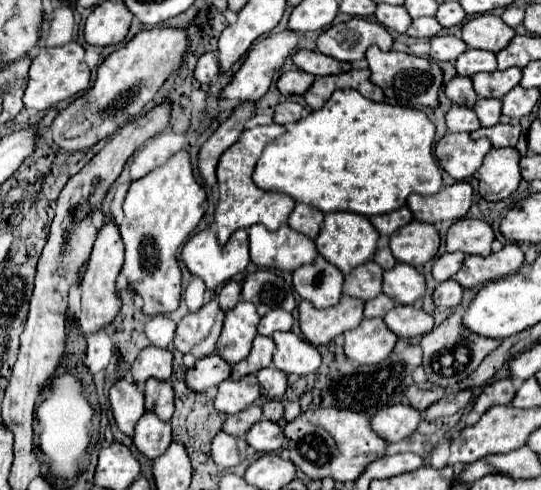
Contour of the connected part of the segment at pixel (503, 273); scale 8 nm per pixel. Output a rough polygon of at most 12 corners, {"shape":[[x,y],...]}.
{"shape":[[516,243],[488,257],[466,257],[456,281],[464,289],[520,269]]}

